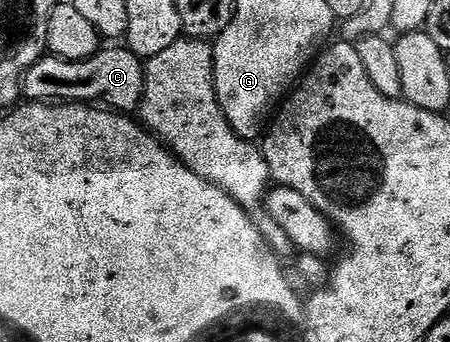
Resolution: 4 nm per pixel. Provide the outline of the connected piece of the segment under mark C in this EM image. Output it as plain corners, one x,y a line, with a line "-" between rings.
106,46
87,60
61,60
59,56
49,54
38,60
28,71
24,81
24,96
30,102
77,102
93,105
101,102
122,114
130,114
141,105
142,95
146,89
146,70
144,60
137,51
129,52
122,46

